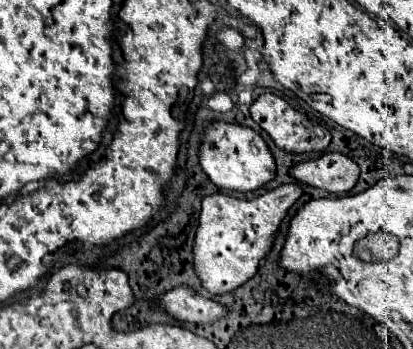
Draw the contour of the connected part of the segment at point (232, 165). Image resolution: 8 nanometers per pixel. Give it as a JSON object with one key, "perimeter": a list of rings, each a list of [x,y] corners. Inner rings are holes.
{"perimeter":[[[213,122],[199,146],[199,162],[209,180],[223,190],[231,192],[253,192],[267,182],[275,180],[275,160],[269,152],[265,140],[251,128],[227,122]]]}

